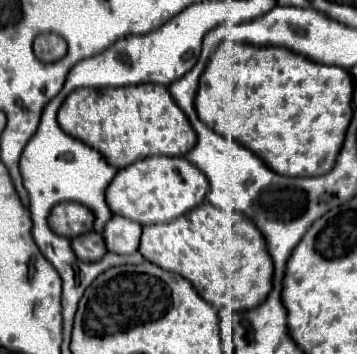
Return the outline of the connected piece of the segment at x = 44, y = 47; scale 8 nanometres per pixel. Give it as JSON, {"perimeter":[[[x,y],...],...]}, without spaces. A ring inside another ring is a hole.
{"perimeter":[[[41,34],[33,42],[33,50],[41,62],[57,62],[67,54],[67,42],[57,34]]]}

